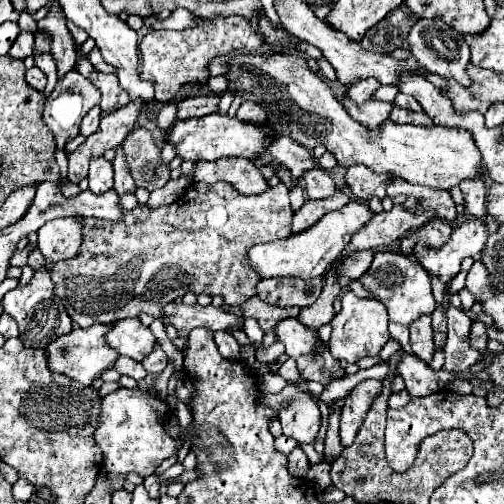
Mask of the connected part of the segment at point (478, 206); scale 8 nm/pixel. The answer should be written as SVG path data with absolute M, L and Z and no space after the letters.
M470 179L466 183L460 183L460 189L464 193L464 207L468 215L476 219L486 219L486 185L482 179Z

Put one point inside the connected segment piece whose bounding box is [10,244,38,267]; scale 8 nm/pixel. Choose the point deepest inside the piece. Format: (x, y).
(19, 258)

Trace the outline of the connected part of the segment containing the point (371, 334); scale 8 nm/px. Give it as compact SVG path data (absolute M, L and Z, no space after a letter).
M352 291L342 297L342 311L332 319L332 337L330 351L336 359L356 363L366 355L378 355L384 343L390 339L388 333L388 313L386 307L376 299L360 299Z

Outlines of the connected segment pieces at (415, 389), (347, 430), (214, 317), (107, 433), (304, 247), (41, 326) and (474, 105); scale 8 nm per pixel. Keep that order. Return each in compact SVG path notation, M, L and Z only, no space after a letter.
M404 353L404 357L402 357L402 361L398 365L398 373L402 375L402 379L406 383L406 391L412 399L438 393L444 389L446 381L452 379L452 375L448 371L444 371L444 369L434 371L432 367L422 363L422 359L418 359L416 355L408 355L408 353Z
M374 379L362 381L344 399L344 409L342 409L342 417L340 417L340 443L342 443L342 447L352 445L362 421L368 415L370 403L376 399L380 389L382 389L380 381L374 381Z
M168 303L162 307L160 319L168 319L180 333L188 333L194 327L206 327L212 331L228 329L232 325L242 325L244 319L234 319L234 315L226 315L226 311L208 305L184 305L184 303Z
M118 389L102 399L96 443L104 453L104 471L110 475L135 472L142 478L154 473L166 459L178 452L178 440L166 433L168 405L140 389Z
M350 201L342 209L326 213L324 219L320 219L314 227L310 227L310 231L302 231L302 235L292 235L284 241L254 245L250 249L250 263L256 267L256 273L262 277L286 277L286 275L300 279L322 277L328 271L330 263L338 259L342 247L350 243L350 235L354 235L354 231L358 231L358 227L362 227L362 223L366 223L366 219L372 217L374 213L370 211L368 205L362 207L362 203Z
M38 269L32 277L32 281L24 287L16 287L14 291L6 293L2 299L4 311L12 315L20 329L20 339L30 349L46 349L50 341L68 335L72 331L72 319L66 315L66 309L62 303L54 303L54 283L46 269Z
M470 63L468 75L474 81L472 87L468 87L468 89L462 87L460 83L454 83L452 79L448 79L448 83L450 83L448 97L452 99L456 111L486 113L488 107L498 101L498 73L482 71L480 67L474 67Z

